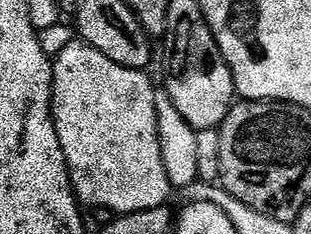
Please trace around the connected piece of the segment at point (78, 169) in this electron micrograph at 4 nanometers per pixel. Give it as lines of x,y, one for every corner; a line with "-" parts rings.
74,39
59,54
54,54
51,71
51,118
55,121
57,139
65,155
71,176
71,188
84,206
112,209
120,215
161,208
173,197
169,175
165,175
165,159
161,159
161,139
155,106
156,86
151,86
142,69
130,69
113,63
101,51
82,40

